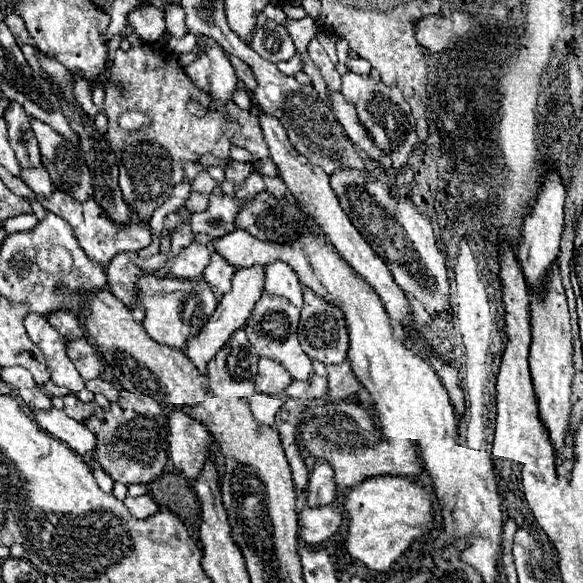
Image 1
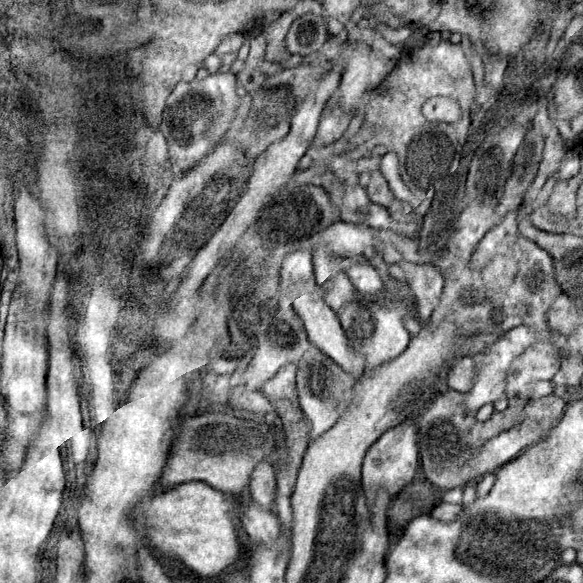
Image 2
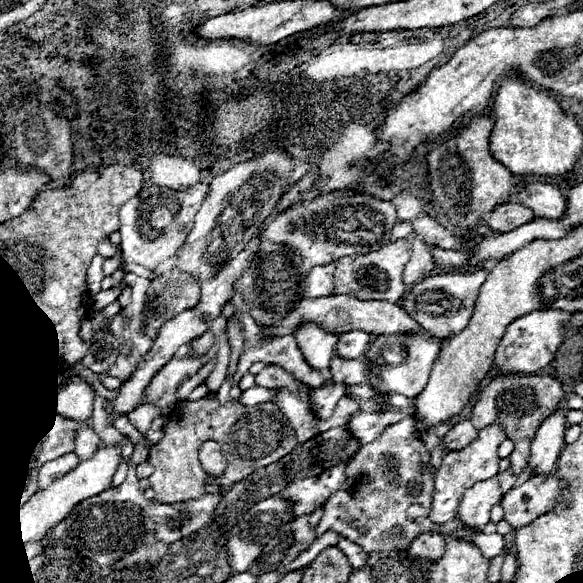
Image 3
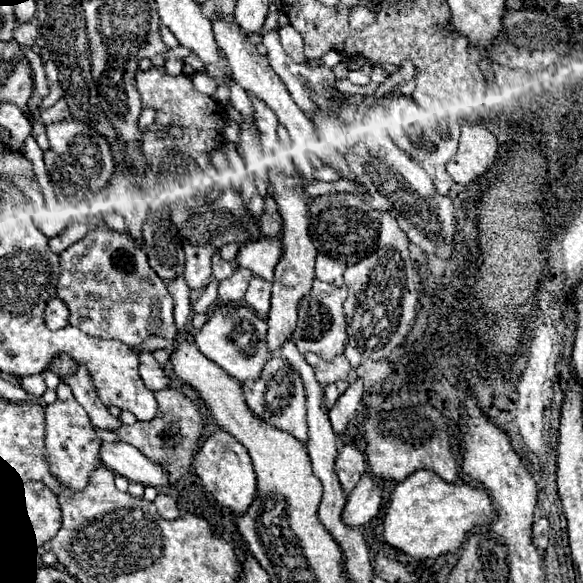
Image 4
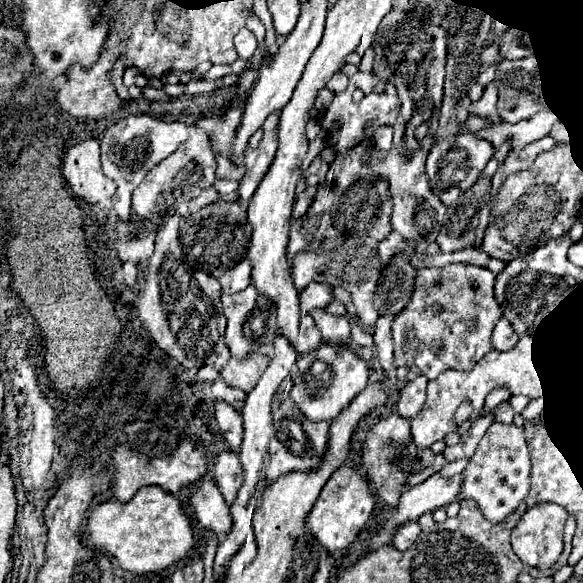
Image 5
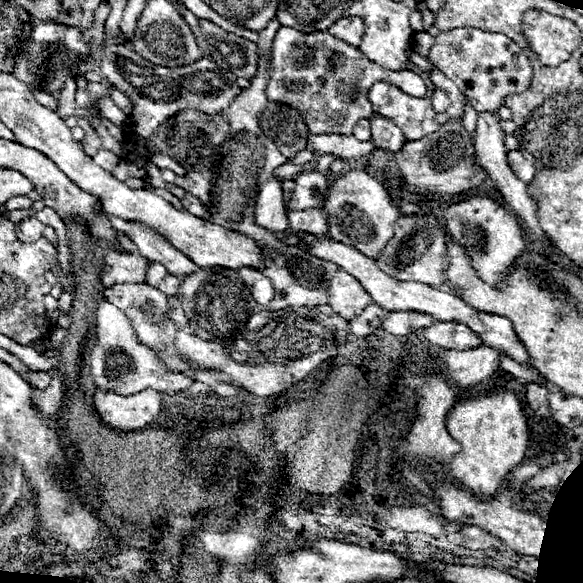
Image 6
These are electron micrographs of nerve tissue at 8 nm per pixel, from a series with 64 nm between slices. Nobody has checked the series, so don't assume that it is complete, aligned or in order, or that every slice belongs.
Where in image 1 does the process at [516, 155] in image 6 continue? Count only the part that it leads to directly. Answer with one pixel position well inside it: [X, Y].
[142, 508]

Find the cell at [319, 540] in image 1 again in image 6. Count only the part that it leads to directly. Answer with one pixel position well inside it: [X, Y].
[470, 368]

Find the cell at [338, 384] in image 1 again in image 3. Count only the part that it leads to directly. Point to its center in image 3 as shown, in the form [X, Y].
[407, 204]

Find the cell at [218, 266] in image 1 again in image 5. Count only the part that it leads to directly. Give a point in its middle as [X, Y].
[308, 338]

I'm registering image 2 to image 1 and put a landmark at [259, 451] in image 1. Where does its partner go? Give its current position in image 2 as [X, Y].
[328, 458]

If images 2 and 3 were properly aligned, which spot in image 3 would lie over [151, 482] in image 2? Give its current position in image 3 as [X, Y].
[481, 109]

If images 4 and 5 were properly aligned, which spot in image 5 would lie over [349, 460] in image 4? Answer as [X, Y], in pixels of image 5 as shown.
[226, 472]

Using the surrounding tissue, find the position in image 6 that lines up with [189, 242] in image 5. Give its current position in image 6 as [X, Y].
[217, 326]

